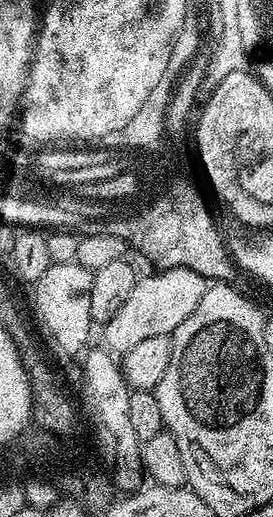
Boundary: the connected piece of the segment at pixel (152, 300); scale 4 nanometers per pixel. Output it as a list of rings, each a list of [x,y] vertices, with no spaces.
[[[162,269],[153,271],[150,277],[142,276],[135,283],[135,291],[131,291],[127,303],[115,311],[115,315],[103,326],[104,344],[114,354],[123,355],[131,351],[131,347],[143,343],[143,339],[169,337],[199,307],[199,299],[203,299],[207,281],[203,275],[187,269]]]

